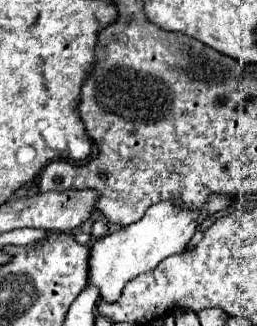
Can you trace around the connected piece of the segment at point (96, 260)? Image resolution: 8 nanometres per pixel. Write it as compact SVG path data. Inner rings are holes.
M211 196L211 200L201 210L181 210L173 202L153 204L139 222L127 228L115 230L99 238L91 246L87 286L95 286L99 290L99 300L109 304L117 302L117 298L121 298L121 292L129 280L137 278L139 274L151 272L167 256L181 254L187 248L189 240L193 238L197 224L203 222L209 214L215 214L227 208L229 204L231 204L231 198L223 198L223 196Z

